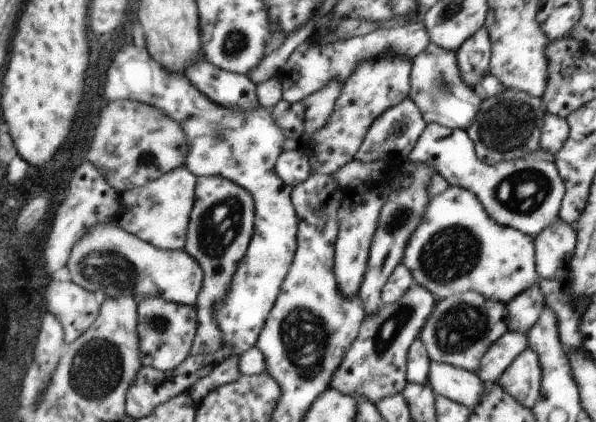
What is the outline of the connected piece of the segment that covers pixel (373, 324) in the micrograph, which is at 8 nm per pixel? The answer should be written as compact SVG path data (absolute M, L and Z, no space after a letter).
M412 285L402 299L384 305L376 315L366 317L356 341L346 349L344 361L340 369L334 373L330 387L348 397L364 397L372 405L400 395L408 385L406 363L410 345L418 341L418 335L426 325L428 317L434 313L436 303L438 301L430 291L426 291L420 285Z

